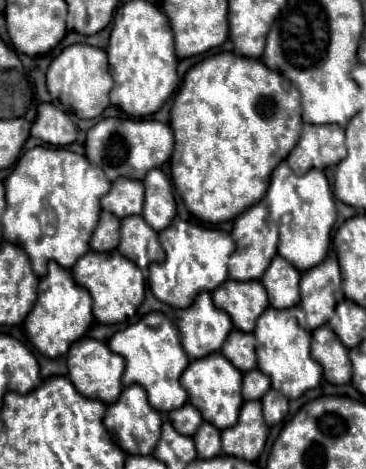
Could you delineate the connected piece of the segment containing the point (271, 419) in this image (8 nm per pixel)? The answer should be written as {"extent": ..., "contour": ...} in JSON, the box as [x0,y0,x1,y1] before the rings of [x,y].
{"extent":[261,390,289,426],"contour":[[[269,390],[261,398],[261,402],[263,402],[263,416],[265,416],[267,426],[279,424],[289,414],[289,400],[277,390]]]}

